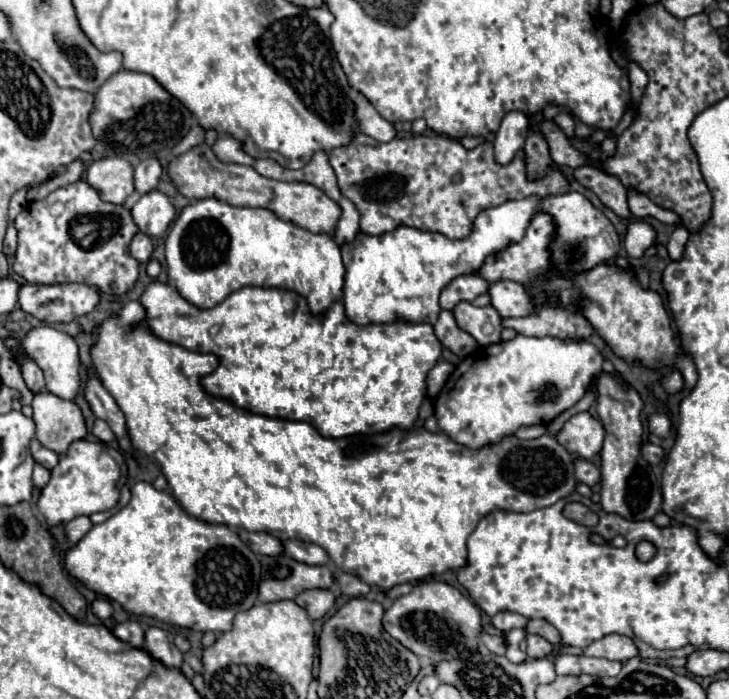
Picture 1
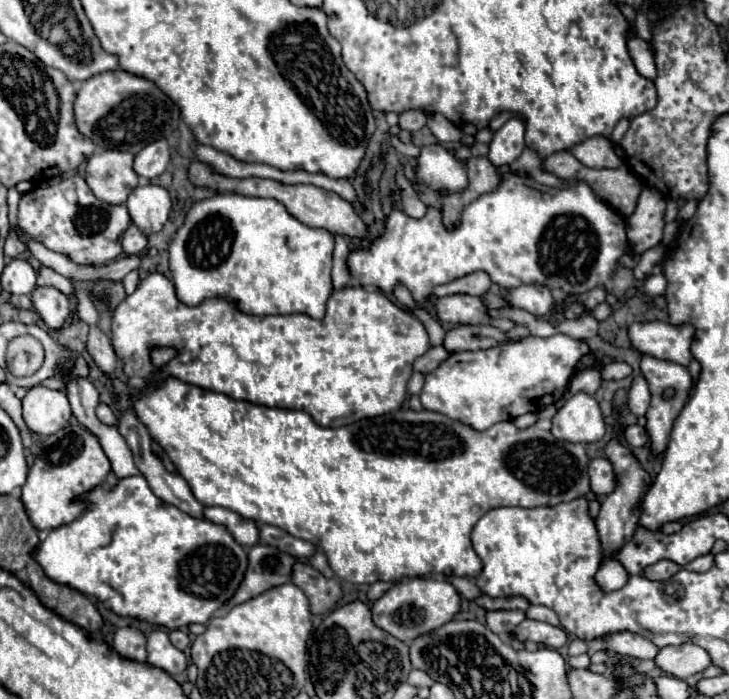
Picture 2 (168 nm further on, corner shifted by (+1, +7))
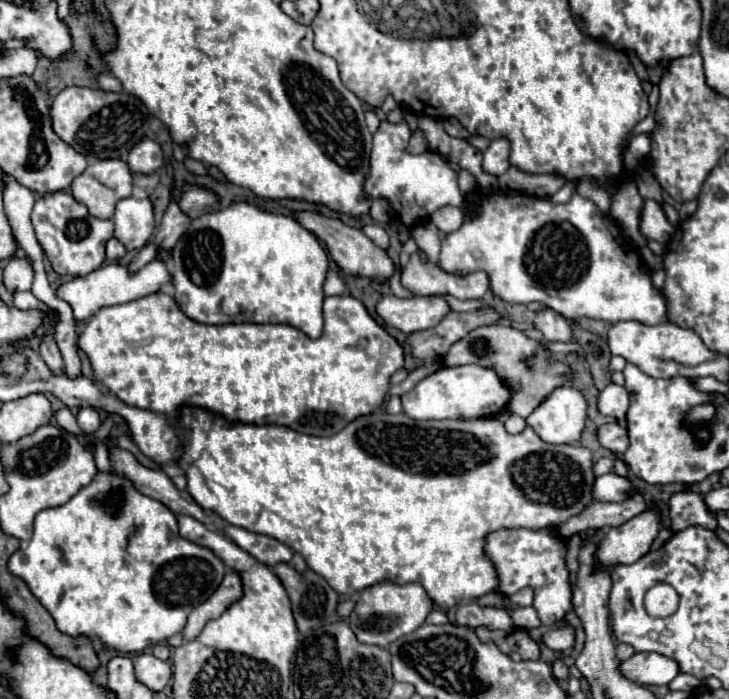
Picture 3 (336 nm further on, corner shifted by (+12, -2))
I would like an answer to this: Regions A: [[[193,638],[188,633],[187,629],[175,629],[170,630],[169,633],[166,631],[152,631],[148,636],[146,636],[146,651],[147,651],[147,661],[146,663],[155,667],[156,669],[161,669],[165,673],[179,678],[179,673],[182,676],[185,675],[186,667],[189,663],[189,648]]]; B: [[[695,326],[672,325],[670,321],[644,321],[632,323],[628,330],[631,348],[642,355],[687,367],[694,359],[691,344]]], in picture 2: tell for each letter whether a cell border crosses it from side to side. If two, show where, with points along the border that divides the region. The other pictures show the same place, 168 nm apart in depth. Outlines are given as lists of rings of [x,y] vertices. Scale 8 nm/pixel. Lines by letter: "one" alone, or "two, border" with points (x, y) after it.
A: two, border (168, 633), (169, 640), (177, 648), (187, 653)
B: one

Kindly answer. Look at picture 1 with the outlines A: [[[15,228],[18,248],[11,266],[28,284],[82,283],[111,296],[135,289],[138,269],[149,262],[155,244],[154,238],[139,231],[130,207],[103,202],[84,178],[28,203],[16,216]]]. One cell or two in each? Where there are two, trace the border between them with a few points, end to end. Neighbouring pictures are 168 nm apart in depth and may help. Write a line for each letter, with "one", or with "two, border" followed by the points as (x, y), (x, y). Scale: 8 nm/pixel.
A: two, border (138, 230), (131, 238), (128, 250), (141, 263)

